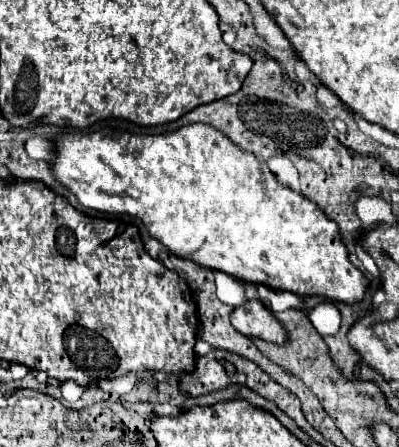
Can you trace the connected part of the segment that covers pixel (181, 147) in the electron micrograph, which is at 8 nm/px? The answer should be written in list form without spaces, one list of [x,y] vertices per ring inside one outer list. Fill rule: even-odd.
[[[189,124],[189,126],[181,126],[175,132],[165,132],[165,134],[157,134],[157,136],[133,134],[133,132],[123,132],[123,136],[115,136],[115,130],[99,130],[93,134],[57,134],[53,138],[53,158],[49,160],[49,168],[55,176],[55,180],[61,182],[65,188],[69,188],[85,208],[93,208],[93,210],[109,212],[109,214],[125,212],[125,214],[141,218],[143,224],[147,226],[149,234],[153,238],[157,238],[169,252],[177,254],[181,258],[189,258],[189,260],[197,262],[199,266],[205,266],[211,270],[221,270],[221,272],[227,272],[229,276],[235,276],[235,278],[241,278],[241,280],[247,280],[253,284],[265,284],[265,286],[277,288],[277,290],[287,290],[287,292],[293,292],[299,296],[319,294],[319,296],[327,296],[331,300],[341,300],[341,302],[349,302],[349,304],[361,300],[365,294],[365,288],[369,284],[367,278],[363,276],[363,272],[349,262],[347,248],[343,246],[343,242],[339,238],[339,228],[333,220],[329,220],[311,200],[307,200],[299,192],[279,184],[265,162],[261,164],[251,152],[237,148],[223,132],[217,132],[215,128],[209,128],[207,124]]]

